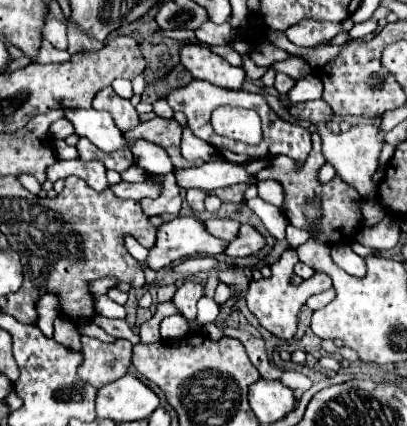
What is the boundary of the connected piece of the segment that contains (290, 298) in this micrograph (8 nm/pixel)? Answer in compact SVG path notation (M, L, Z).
M293 249L285 251L277 263L270 265L271 277L269 279L261 279L261 281L251 281L249 291L245 295L247 307L259 319L261 327L265 327L271 335L275 335L279 339L293 339L293 335L297 331L297 323L299 323L299 313L301 313L301 307L305 305L305 301L313 293L321 293L321 291L331 287L331 279L327 275L321 275L321 273L315 273L311 279L303 281L301 285L291 285L289 277L293 275L297 261L299 259L297 259L297 253Z

